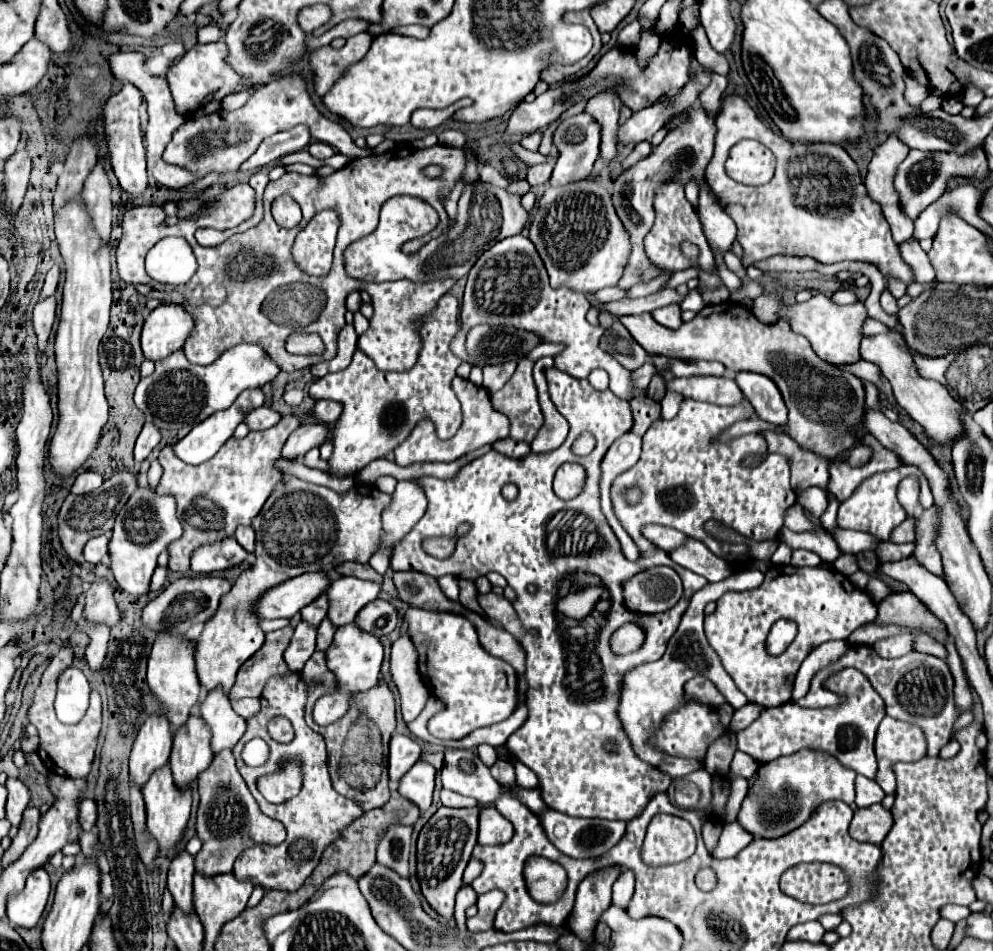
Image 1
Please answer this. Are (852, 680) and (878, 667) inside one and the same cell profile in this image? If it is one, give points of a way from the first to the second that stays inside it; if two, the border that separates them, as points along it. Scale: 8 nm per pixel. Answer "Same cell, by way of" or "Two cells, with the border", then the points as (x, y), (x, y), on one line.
Two cells, with the border (827, 689), (825, 684), (833, 675), (840, 673), (843, 669), (858, 669), (870, 681), (873, 689), (879, 693), (884, 701), (886, 716)

